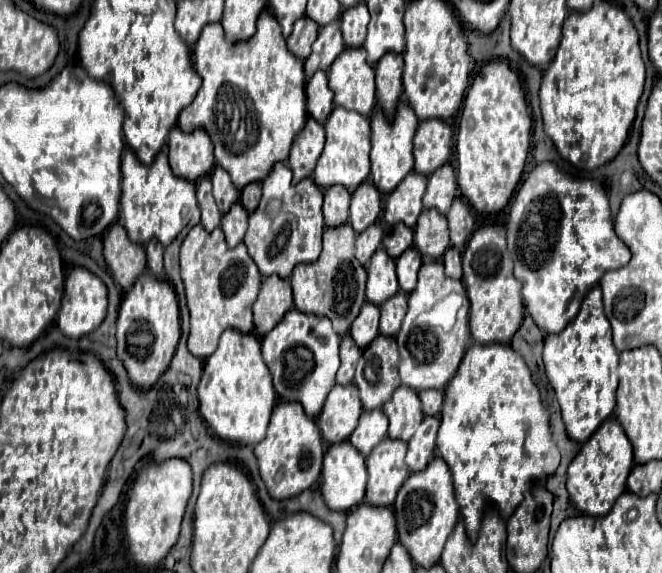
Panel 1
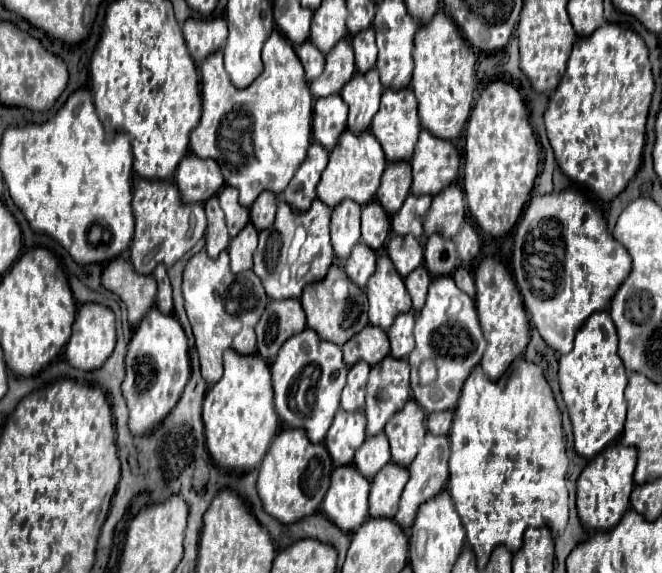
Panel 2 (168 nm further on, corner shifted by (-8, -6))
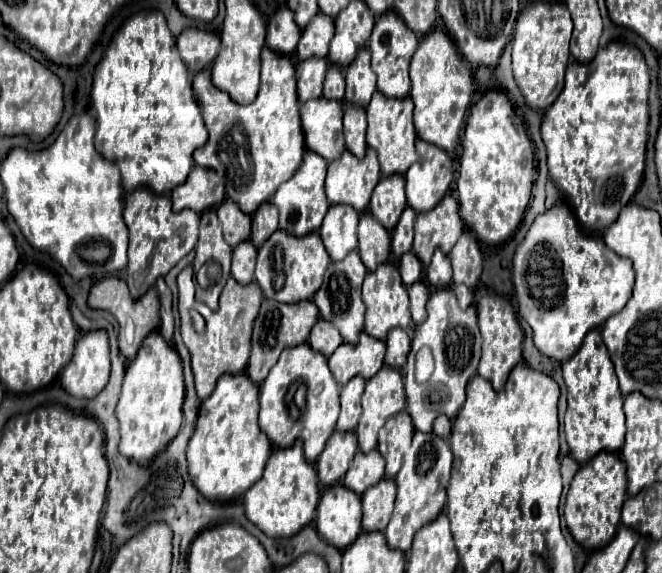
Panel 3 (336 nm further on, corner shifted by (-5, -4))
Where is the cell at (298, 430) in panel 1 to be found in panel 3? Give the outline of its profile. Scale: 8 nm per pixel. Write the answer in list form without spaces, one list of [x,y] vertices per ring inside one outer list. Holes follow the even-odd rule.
[[[296,441],[290,447],[272,449],[262,477],[244,495],[244,509],[246,517],[256,523],[268,537],[290,537],[314,521],[318,499],[320,481],[316,467],[304,457],[304,451]]]

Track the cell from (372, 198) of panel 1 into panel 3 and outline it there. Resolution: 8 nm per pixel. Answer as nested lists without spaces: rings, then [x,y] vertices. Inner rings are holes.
[[[362,213],[358,223],[358,253],[366,269],[376,269],[390,255],[390,233],[370,215]]]

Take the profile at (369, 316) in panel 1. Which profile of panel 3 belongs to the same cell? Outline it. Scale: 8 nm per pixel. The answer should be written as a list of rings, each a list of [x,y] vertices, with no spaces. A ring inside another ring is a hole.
[[[362,331],[358,335],[358,343],[342,343],[334,355],[328,357],[328,367],[340,385],[354,375],[370,379],[384,365],[384,353],[386,343]]]

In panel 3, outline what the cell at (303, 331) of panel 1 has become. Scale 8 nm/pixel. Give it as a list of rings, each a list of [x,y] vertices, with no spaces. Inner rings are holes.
[[[300,343],[296,347],[286,349],[260,385],[260,427],[270,437],[272,445],[288,447],[292,445],[294,439],[300,439],[304,447],[304,455],[312,463],[318,459],[328,437],[332,435],[336,427],[338,411],[340,411],[340,389],[338,389],[338,383],[334,381],[332,371],[328,369],[328,359],[322,353],[314,351],[308,343]]]

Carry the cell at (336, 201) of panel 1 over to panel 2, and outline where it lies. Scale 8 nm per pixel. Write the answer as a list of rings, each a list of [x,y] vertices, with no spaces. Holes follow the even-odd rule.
[[[349,199],[337,205],[331,213],[331,243],[335,257],[339,261],[345,261],[349,257],[353,245],[361,237],[359,219],[361,219],[361,205]]]

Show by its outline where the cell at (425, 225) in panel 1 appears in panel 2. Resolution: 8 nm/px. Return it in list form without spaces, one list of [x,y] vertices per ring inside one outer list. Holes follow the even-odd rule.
[[[433,233],[425,243],[425,269],[437,277],[437,275],[451,275],[453,267],[459,265],[459,257],[455,251],[455,243],[451,239],[441,237],[439,233]]]

